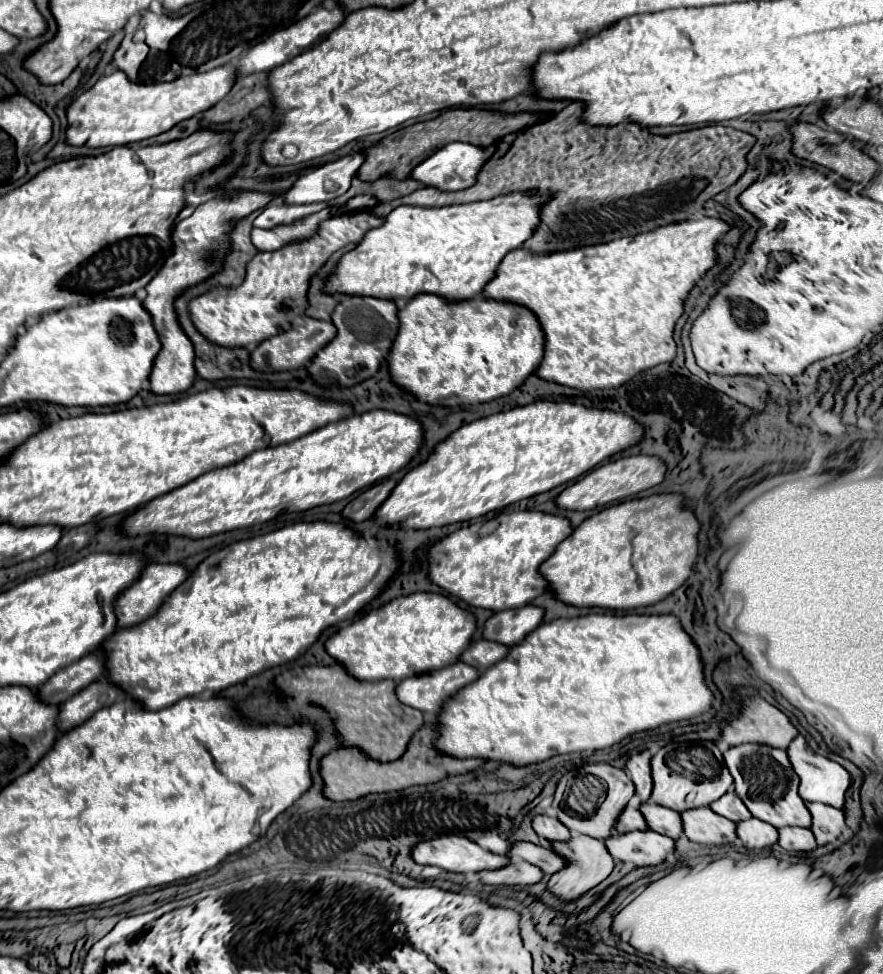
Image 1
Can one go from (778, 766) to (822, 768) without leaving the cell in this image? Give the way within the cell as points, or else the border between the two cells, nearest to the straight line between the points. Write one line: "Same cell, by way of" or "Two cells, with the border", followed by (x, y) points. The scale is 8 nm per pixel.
Two cells, with the border (786, 750), (788, 760), (791, 762), (795, 773), (799, 776), (799, 795), (806, 802)

